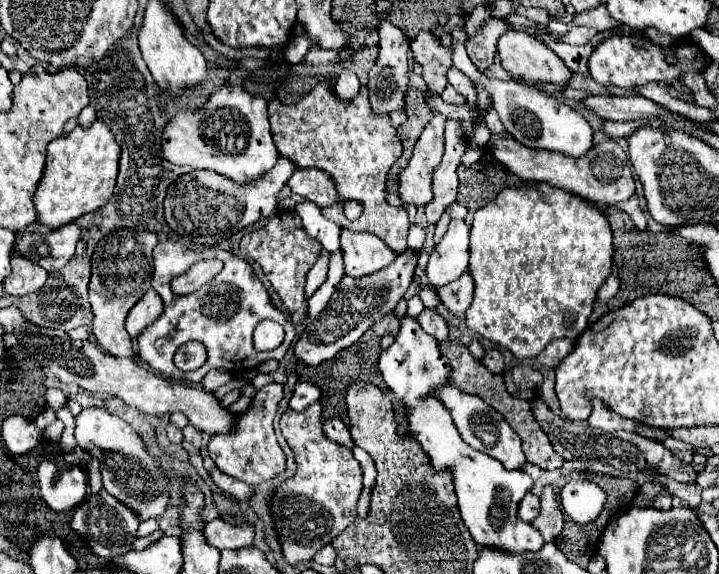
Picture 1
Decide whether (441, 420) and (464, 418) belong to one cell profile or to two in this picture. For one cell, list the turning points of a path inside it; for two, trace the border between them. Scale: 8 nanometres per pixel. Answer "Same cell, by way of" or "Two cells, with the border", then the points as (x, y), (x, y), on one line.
Two cells, with the border (451, 384), (436, 391), (436, 394), (449, 409), (449, 412), (451, 412), (462, 439), (467, 441), (470, 447), (480, 450), (482, 453), (499, 461)

